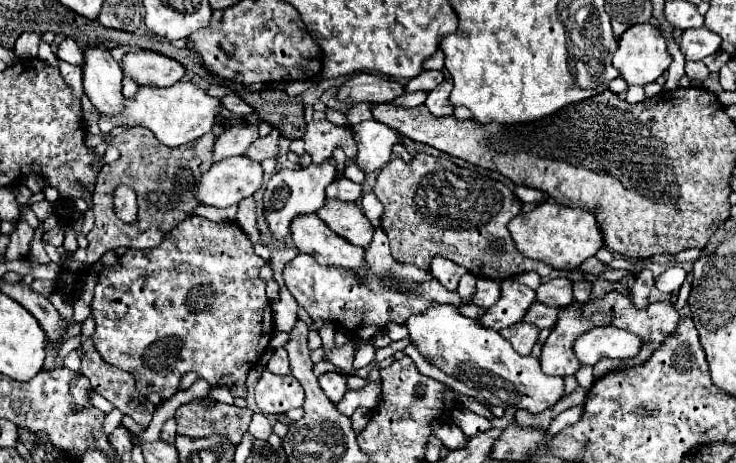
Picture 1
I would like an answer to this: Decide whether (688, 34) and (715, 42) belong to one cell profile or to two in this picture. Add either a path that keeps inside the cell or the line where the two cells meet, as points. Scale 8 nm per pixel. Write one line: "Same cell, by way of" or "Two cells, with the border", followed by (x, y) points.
Same cell, by way of (702, 35)

